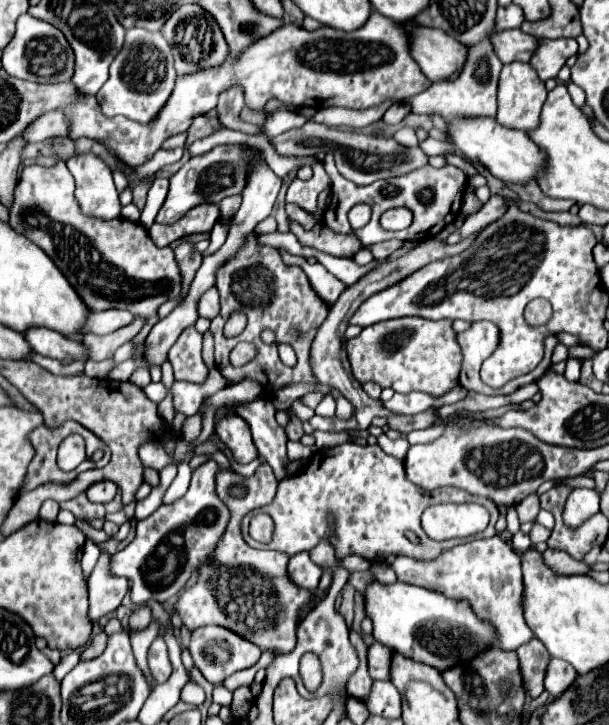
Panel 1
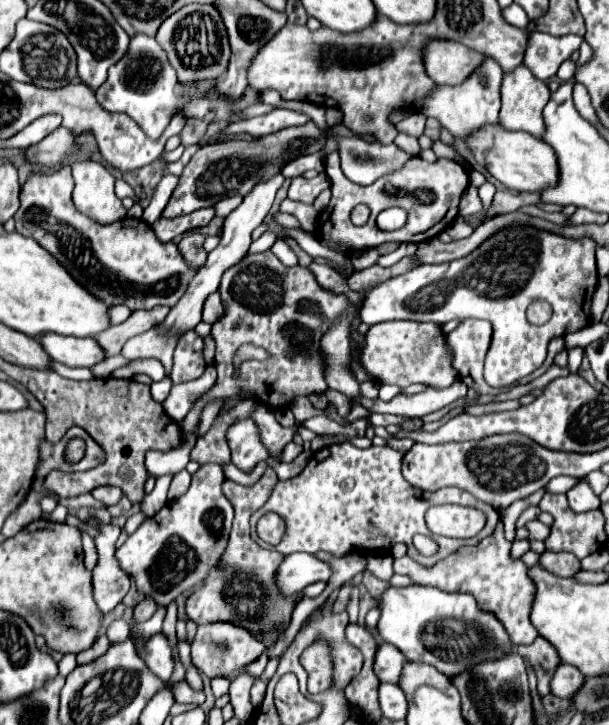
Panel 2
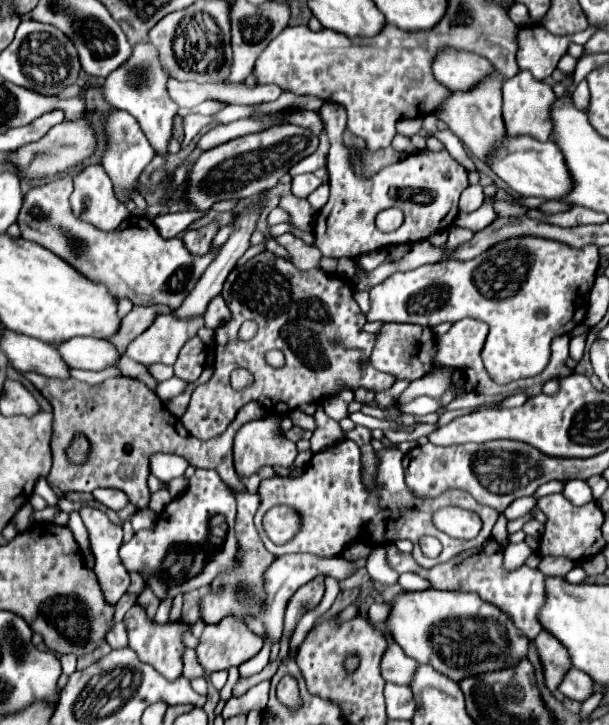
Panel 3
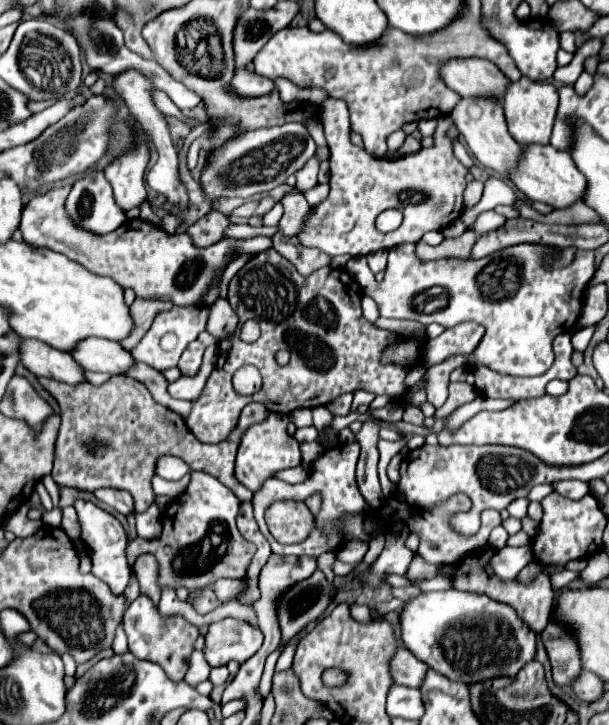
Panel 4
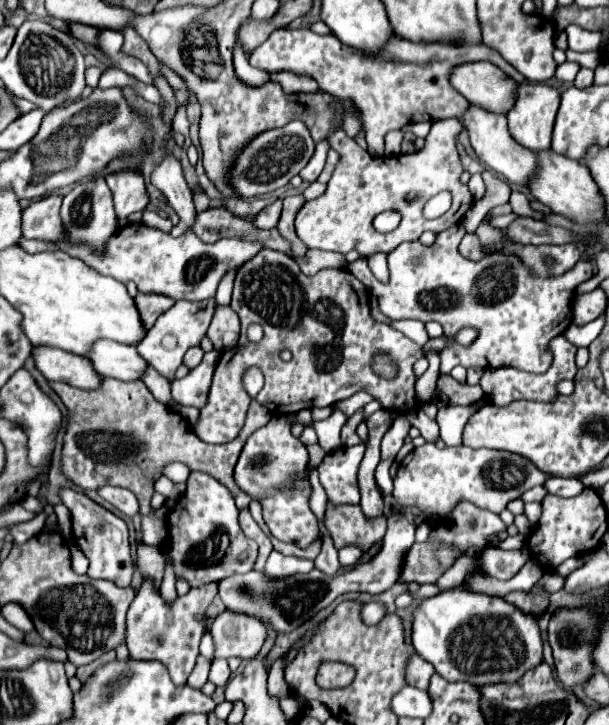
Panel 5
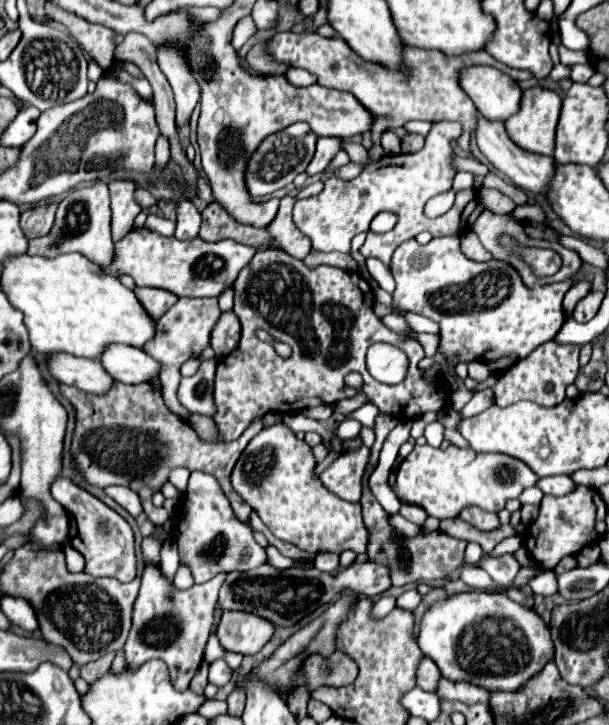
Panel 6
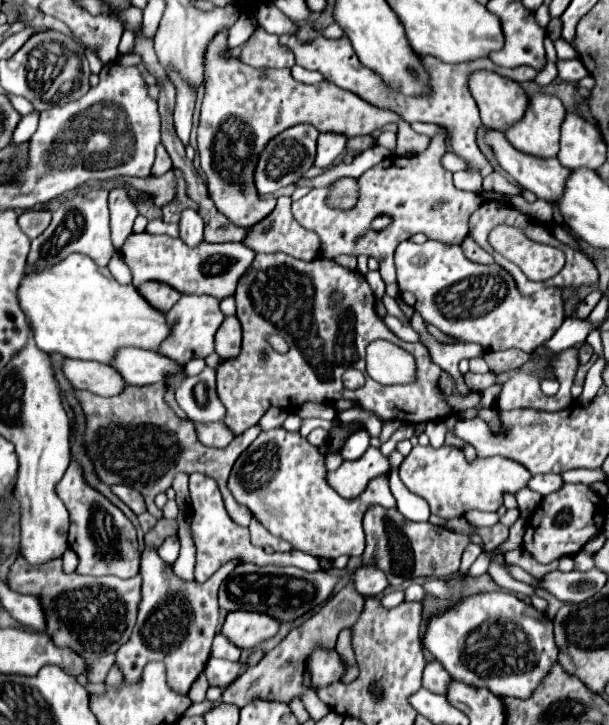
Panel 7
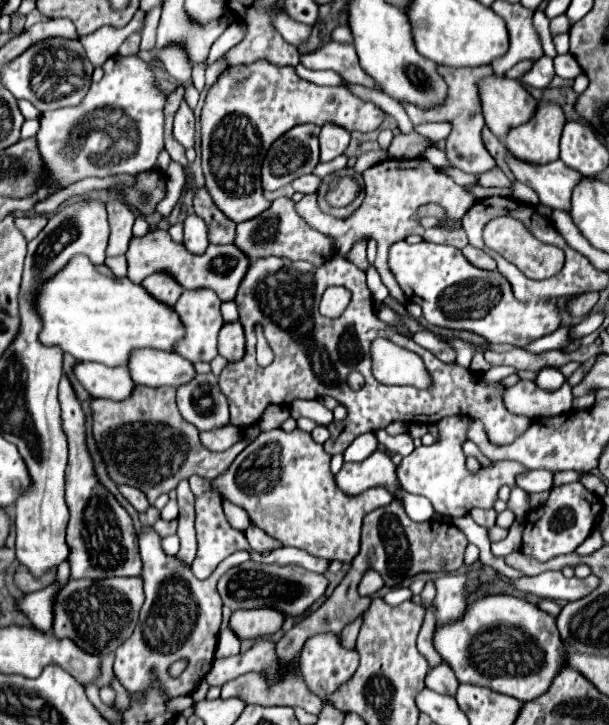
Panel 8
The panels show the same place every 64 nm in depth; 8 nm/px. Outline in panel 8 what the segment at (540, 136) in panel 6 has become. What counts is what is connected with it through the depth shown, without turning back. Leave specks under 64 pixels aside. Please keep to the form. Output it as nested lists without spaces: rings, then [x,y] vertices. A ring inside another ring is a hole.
[[[540,102],[538,110],[536,110],[536,116],[528,124],[522,124],[522,126],[514,128],[504,138],[504,146],[514,156],[520,156],[520,160],[528,160],[530,164],[548,164],[550,160],[558,160],[558,140],[560,140],[560,132],[564,128],[564,124],[566,124],[564,112],[558,104]]]

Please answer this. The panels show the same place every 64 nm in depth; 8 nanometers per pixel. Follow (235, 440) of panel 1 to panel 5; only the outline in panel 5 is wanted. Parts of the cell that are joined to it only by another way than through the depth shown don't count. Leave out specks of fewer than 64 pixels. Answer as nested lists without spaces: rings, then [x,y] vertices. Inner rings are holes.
[[[272,416],[266,426],[256,430],[246,440],[234,470],[234,480],[240,490],[262,504],[262,516],[272,536],[300,548],[308,548],[312,540],[320,540],[320,520],[310,510],[312,486],[308,478],[302,476],[308,470],[308,460],[308,450],[298,438],[292,436],[286,416]]]

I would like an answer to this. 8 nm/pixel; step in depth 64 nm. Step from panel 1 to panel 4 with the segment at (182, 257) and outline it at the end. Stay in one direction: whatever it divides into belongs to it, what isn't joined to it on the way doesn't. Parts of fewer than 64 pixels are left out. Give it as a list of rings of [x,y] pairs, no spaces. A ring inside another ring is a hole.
[[[210,210],[204,218],[200,218],[198,222],[194,222],[188,228],[188,234],[192,236],[196,246],[210,246],[216,244],[218,240],[224,238],[224,230],[230,226],[230,218],[222,212]]]

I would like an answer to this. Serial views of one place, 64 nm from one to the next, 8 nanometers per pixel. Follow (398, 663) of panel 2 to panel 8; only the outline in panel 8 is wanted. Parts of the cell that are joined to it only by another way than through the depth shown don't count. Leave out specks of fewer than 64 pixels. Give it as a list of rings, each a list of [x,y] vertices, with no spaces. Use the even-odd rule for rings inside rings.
[[[440,664],[436,666],[434,670],[428,672],[426,676],[426,686],[430,690],[436,690],[440,694],[448,694],[448,696],[454,696],[456,694],[456,688],[460,686],[460,682],[456,680],[456,674],[452,672],[452,668],[448,668],[448,664]]]

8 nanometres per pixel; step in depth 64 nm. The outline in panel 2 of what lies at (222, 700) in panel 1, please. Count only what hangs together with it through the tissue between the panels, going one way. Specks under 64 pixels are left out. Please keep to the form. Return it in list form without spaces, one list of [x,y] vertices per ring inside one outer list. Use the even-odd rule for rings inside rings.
[[[216,677],[211,681],[212,692],[216,699],[229,693],[230,683],[226,677]]]

